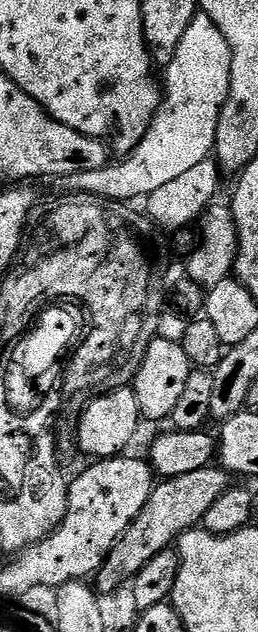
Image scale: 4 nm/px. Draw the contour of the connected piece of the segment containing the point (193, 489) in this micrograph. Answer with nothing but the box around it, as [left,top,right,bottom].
[97,467,231,595]

